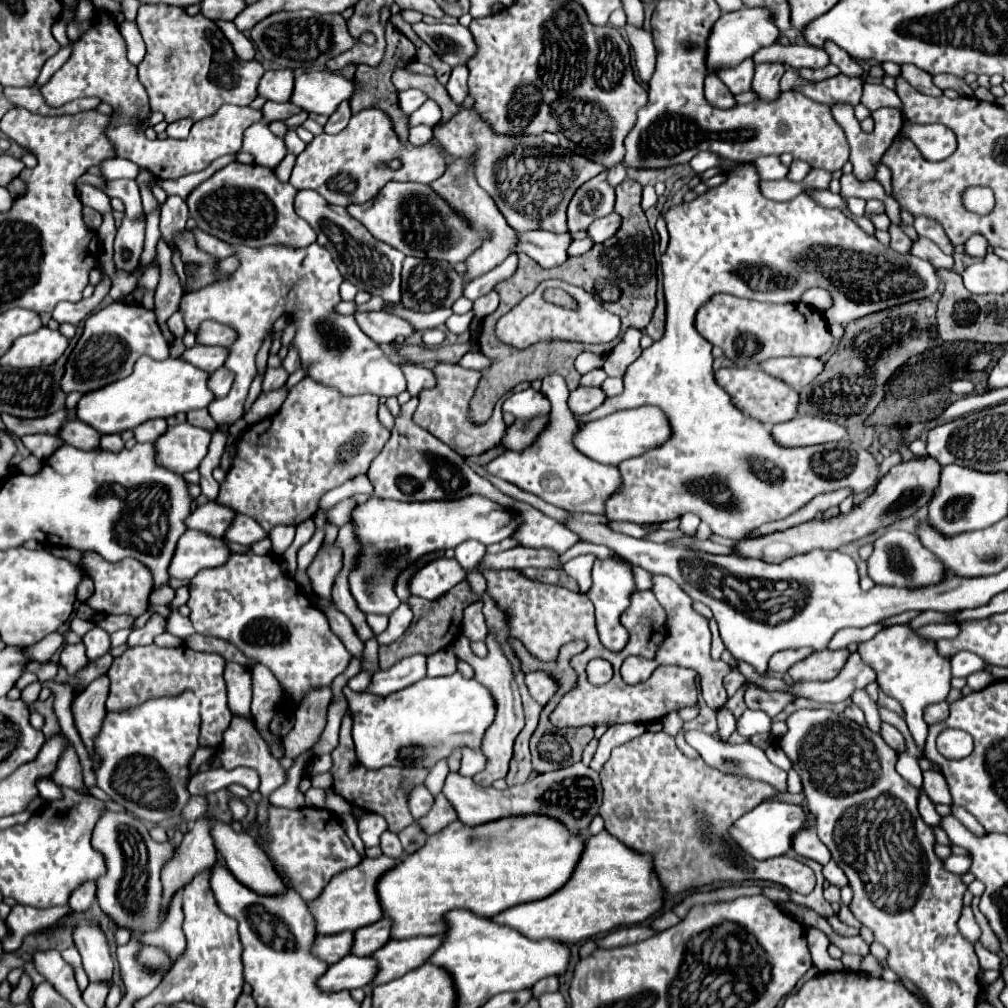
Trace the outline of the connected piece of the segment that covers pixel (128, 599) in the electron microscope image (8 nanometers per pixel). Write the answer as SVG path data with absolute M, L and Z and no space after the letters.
M87 550L87 552L83 552L81 566L95 584L95 592L85 602L95 612L101 612L101 614L105 614L105 612L131 614L133 618L147 612L153 582L151 582L149 570L145 570L145 566L141 566L141 562L137 562L135 558L125 558L125 560L119 560L119 562L113 564L113 562L107 562L105 558L101 558L97 552Z

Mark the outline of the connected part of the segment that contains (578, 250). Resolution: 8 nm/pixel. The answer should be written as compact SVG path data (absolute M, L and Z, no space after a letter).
M585 236L585 238L581 238L581 240L575 240L575 242L569 246L569 256L585 254L591 246L593 246L593 240L591 240L589 236Z

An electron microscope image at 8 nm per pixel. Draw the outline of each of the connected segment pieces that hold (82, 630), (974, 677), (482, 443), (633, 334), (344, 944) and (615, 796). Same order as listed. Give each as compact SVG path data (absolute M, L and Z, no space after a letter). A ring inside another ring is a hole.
M77 616L70 620L70 628L80 637L96 626L94 621L83 620Z
M983 670L983 672L975 672L975 674L971 674L971 676L967 678L967 686L969 686L971 690L979 690L979 688L985 688L991 680L993 680L991 674Z
M437 364L433 368L433 372L437 374L437 386L433 390L423 390L419 394L419 406L413 414L413 422L417 422L417 426L429 430L431 434L439 436L441 442L445 442L459 454L465 454L465 458L479 456L479 454L487 452L489 448L497 446L503 440L505 430L507 430L503 416L501 416L501 404L505 398L501 398L495 404L495 410L487 422L473 424L469 418L469 400L475 392L479 372L463 368L459 364Z
M629 328L623 336L623 340L611 350L603 370L607 372L607 376L623 376L625 368L637 360L637 356L641 354L641 348L639 348L639 340L641 340L643 332L637 330L637 328Z
M341 932L335 936L317 936L313 942L313 956L327 964L339 962L343 956L349 954L349 942L353 940L353 932Z
M645 732L629 740L627 744L617 746L600 771L600 779L603 799L599 814L605 820L605 830L617 836L625 846L633 848L635 852L651 856L653 870L667 894L687 892L699 886L709 886L713 882L741 882L741 880L775 882L799 894L811 894L811 890L815 888L815 874L807 864L791 856L753 860L749 858L749 854L741 852L741 848L737 848L737 844L729 838L729 828L737 818L741 818L757 804L761 804L765 798L775 794L775 790L769 784L747 782L747 778L733 778L729 774L721 774L719 770L705 766L701 758L689 760L677 750L675 740L665 732ZM617 806L631 806L629 808L631 814L627 818L619 816Z

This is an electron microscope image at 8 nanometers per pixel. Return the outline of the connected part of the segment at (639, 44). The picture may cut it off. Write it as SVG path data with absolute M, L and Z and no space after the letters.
M626 24L628 40L634 52L635 66L641 81L647 85L656 64L656 49L652 35L649 32Z

